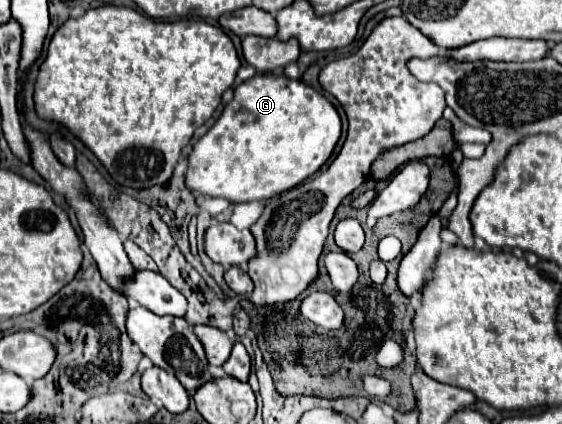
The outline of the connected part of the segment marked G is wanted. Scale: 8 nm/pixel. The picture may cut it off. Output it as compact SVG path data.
M256 73L234 89L234 99L224 107L220 119L194 145L194 151L188 157L186 185L190 191L198 191L208 197L224 197L230 203L270 199L316 173L332 155L340 133L342 121L336 107L314 87L286 75Z

